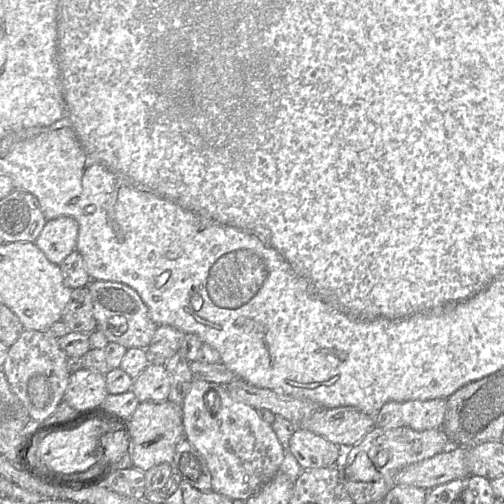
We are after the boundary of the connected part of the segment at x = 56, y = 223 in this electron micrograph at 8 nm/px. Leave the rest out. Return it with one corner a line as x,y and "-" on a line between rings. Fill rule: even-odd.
60,216
46,222
35,244
50,262
60,266
76,249
78,231
79,226
74,218

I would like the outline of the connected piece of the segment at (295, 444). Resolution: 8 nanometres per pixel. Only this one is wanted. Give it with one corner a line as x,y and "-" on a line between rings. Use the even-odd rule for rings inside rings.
297,427
290,438
290,452
303,470
336,466
345,449
321,435

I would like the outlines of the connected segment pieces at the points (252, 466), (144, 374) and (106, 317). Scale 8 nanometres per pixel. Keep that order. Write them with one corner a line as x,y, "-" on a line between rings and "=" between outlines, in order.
193,380
183,400
181,412
184,438
204,457
211,473
212,491
231,500
247,500
279,472
284,460
284,449
272,425
264,422
255,408
235,401
224,386
203,380
=
149,364
134,379
131,391
140,403
145,401
163,402
168,400
171,379
165,365
=
91,280
87,285
92,298
93,315
97,329
101,330
108,342
115,342
126,349
146,349
157,329
149,310
138,293
120,282

